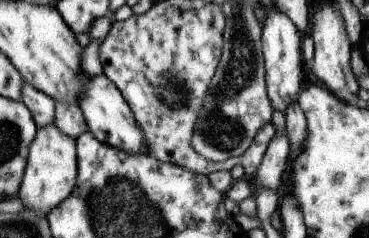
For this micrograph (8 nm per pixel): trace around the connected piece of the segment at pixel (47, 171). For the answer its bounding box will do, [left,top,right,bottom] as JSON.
[16,124,78,218]

